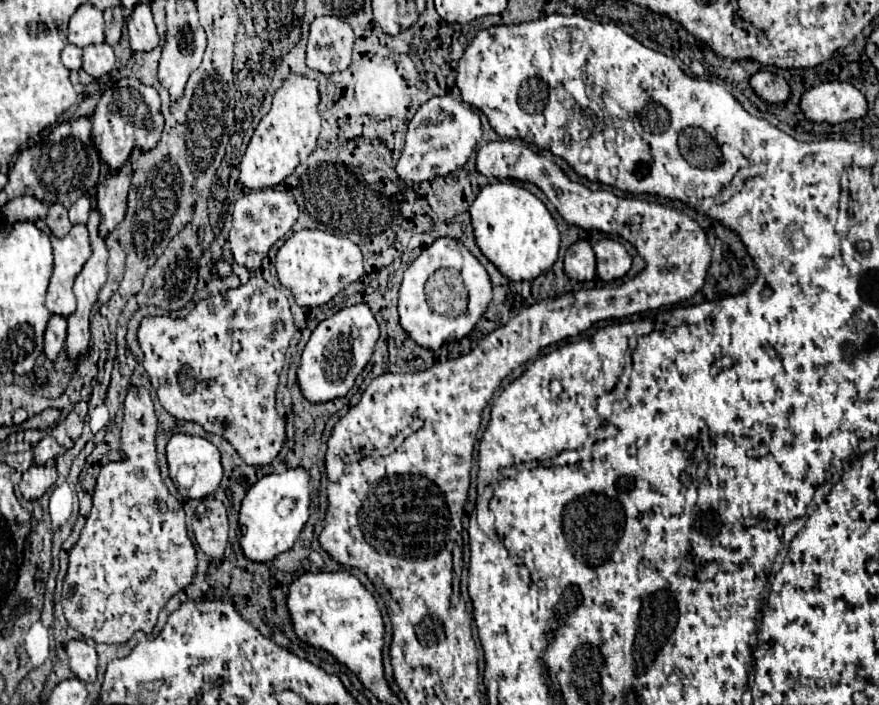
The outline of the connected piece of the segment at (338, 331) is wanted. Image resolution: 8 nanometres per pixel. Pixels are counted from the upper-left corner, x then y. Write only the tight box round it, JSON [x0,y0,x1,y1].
[297,302,379,402]

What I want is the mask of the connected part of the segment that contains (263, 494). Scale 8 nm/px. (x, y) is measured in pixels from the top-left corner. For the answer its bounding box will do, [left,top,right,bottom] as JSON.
[241,468,311,562]

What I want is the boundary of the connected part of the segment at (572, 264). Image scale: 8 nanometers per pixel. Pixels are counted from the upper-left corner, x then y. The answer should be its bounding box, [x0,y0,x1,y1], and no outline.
[565,240,595,282]

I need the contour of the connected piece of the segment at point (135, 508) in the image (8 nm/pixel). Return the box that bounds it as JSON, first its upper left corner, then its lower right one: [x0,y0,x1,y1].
[63,386,197,644]

